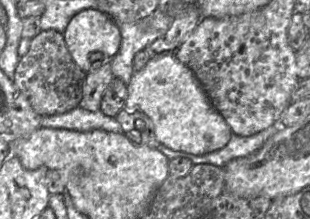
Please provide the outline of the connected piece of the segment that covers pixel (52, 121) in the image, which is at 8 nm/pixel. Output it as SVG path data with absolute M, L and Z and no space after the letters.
M77 107L67 113L44 116L41 127L49 129L64 129L78 132L101 130L122 134L123 129L115 118L106 116L100 110L88 111Z

